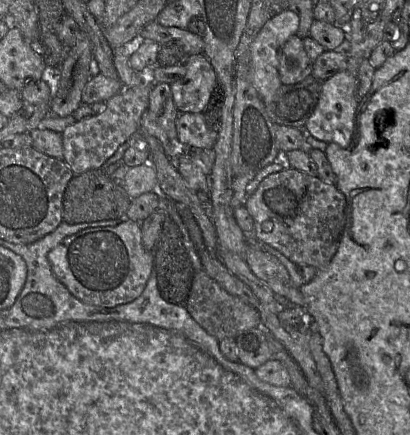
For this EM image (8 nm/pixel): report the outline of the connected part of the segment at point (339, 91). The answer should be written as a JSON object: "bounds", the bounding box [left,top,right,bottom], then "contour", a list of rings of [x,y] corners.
{"bounds":[305,69,359,148],"contour":[[[348,69],[339,71],[323,81],[321,94],[313,114],[308,119],[305,130],[315,139],[327,144],[334,143],[341,148],[349,148],[354,140],[356,116],[359,108],[358,81]]]}

